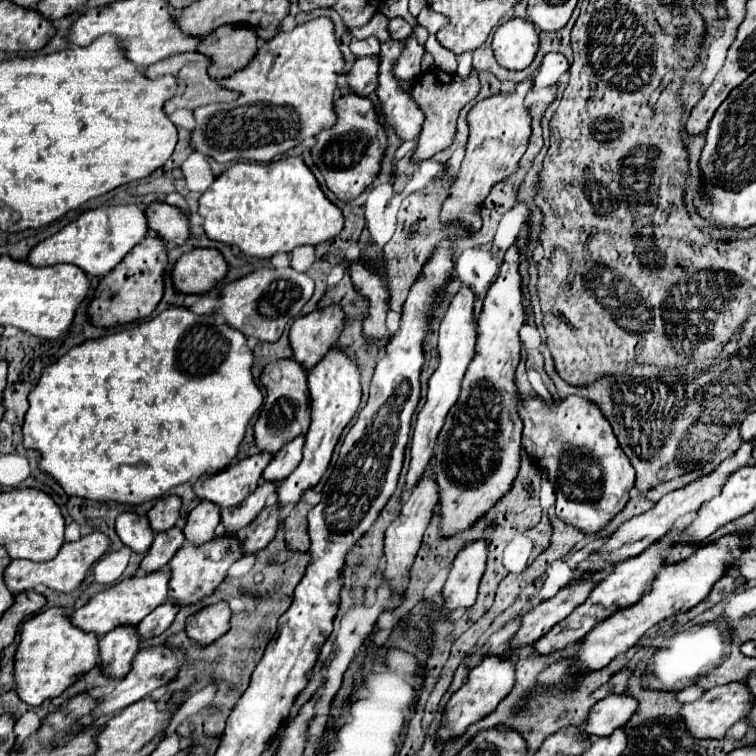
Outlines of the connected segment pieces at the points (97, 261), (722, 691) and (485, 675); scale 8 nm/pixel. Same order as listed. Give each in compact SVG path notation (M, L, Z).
M121 204L121 206L101 206L81 214L77 220L67 224L57 234L45 238L29 252L29 264L33 266L53 266L69 262L85 270L89 276L103 276L113 270L131 248L135 248L149 232L147 225L147 204Z
M729 682L729 684L707 690L703 694L703 698L699 698L697 702L685 704L683 720L695 738L723 738L725 732L735 722L739 722L751 714L753 706L755 706L755 696L747 690L747 684L745 682Z
M503 656L483 658L483 662L469 672L467 682L447 702L445 714L443 714L443 728L437 732L437 740L447 742L449 738L463 734L469 724L481 720L485 714L493 712L497 708L497 704L511 692L513 684L515 684L515 664L511 662L511 658L503 658Z

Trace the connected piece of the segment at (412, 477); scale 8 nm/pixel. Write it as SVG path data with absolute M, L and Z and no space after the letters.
M461 286L461 290L451 300L447 314L441 320L441 326L439 326L439 358L441 360L439 360L439 366L437 366L435 374L429 380L427 402L421 408L421 412L417 414L415 436L411 440L411 466L409 466L409 472L407 472L405 492L409 492L417 484L419 476L425 472L429 460L433 458L433 442L435 442L435 438L439 436L439 432L445 424L445 416L447 416L449 408L457 402L467 366L475 358L475 344L477 344L477 316L475 316L475 310L473 310L475 300L477 300L475 292L469 286Z

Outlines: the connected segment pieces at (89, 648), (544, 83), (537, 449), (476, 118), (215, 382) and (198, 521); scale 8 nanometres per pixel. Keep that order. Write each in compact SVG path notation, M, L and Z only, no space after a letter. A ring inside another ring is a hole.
M49 608L23 624L21 642L15 654L15 678L19 696L31 706L39 706L47 698L59 696L79 676L89 672L99 660L99 636L71 624L65 608Z
M549 52L545 54L535 78L533 78L533 90L541 90L541 88L547 88L551 84L557 84L559 76L569 68L567 64L567 58L563 54L557 54L557 52Z
M567 396L559 404L547 406L539 398L529 398L519 404L519 416L525 424L523 428L523 448L535 458L535 462L549 474L557 494L555 514L559 520L579 528L583 534L595 534L603 530L611 518L615 518L629 502L629 490L635 486L635 468L631 460L621 450L609 420L601 414L601 410L581 398L581 396Z
M531 78L517 84L517 90L513 94L497 94L487 100L477 102L469 114L469 144L465 158L461 162L461 168L457 174L453 174L455 182L451 188L451 196L443 204L443 220L455 222L461 220L463 226L471 226L473 230L481 228L479 216L475 216L475 208L479 208L479 200L487 196L487 192L497 184L499 180L511 176L519 168L519 160L523 158L527 150L527 142L531 136L531 116L527 108L523 106L525 94L531 88Z
M169 306L163 310L159 316L141 322L135 328L121 330L97 340L87 340L75 348L71 348L67 354L63 354L55 364L47 366L33 388L29 396L29 410L25 416L23 424L23 444L25 448L35 448L43 454L43 460L39 468L53 476L69 496L81 496L89 500L99 500L99 502L121 502L121 504L143 504L155 498L161 498L165 492L169 492L173 486L185 484L189 480L197 480L205 472L217 472L227 468L237 460L239 446L245 438L247 426L253 418L253 414L261 408L263 404L263 394L259 386L255 384L253 378L253 362L255 354L249 348L249 340L243 332L231 328L227 322L221 318L215 320L215 316L199 316L191 312L187 306Z
M203 500L191 510L187 518L187 526L183 528L185 538L195 540L195 544L203 544L215 536L219 522L221 522L221 508L213 502ZM189 536L197 536L197 538L189 538Z

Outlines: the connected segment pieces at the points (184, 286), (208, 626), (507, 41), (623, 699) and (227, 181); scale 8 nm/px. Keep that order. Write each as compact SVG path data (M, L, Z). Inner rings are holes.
M195 248L183 254L173 268L173 284L185 294L213 290L229 272L229 264L217 248Z
M217 602L191 614L185 622L185 630L189 638L193 638L195 642L209 644L229 630L229 620L231 620L229 604Z
M511 18L501 24L493 36L493 52L497 62L509 70L527 68L539 46L539 36L533 22Z
M609 694L599 700L591 712L587 722L587 734L609 736L615 728L621 728L635 714L639 702L629 694Z
M287 156L281 160L271 160L267 164L237 162L229 166L199 198L199 214L205 218L203 228L211 240L219 240L229 246L235 244L247 256L255 258L271 258L277 252L291 252L301 244L327 242L335 238L345 224L343 212L323 194L317 178L301 156Z

